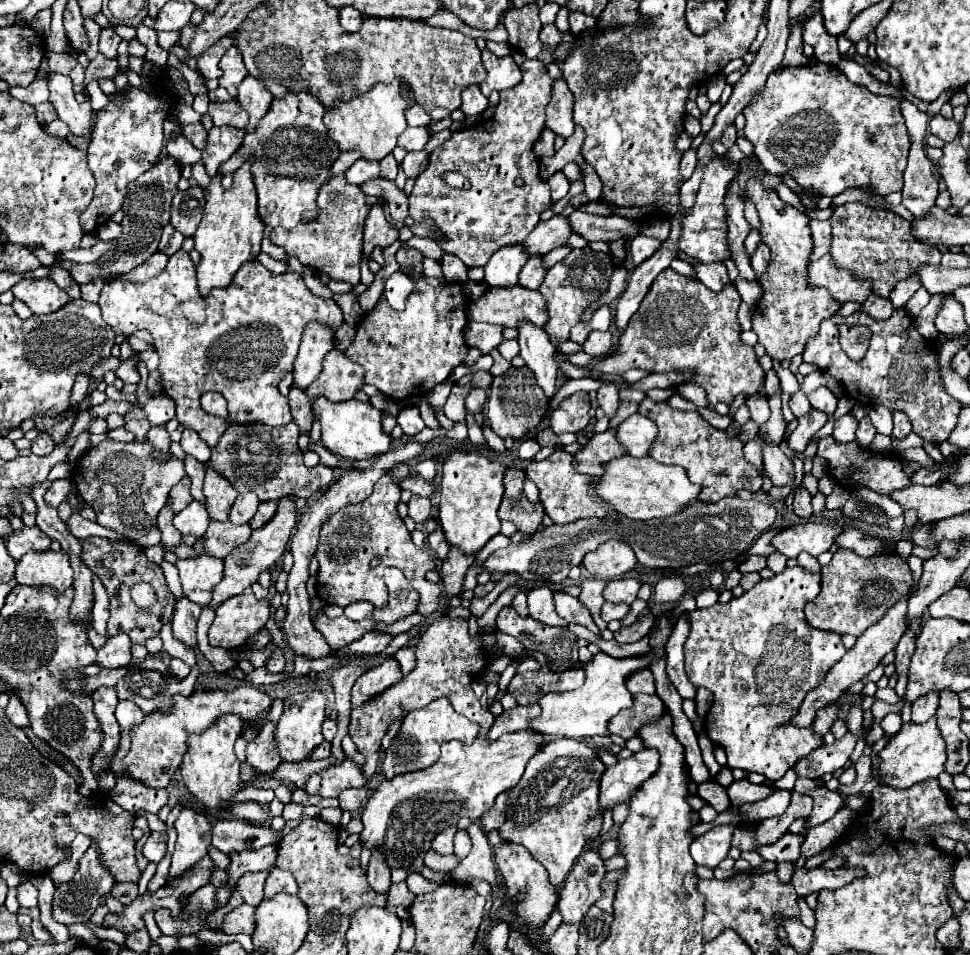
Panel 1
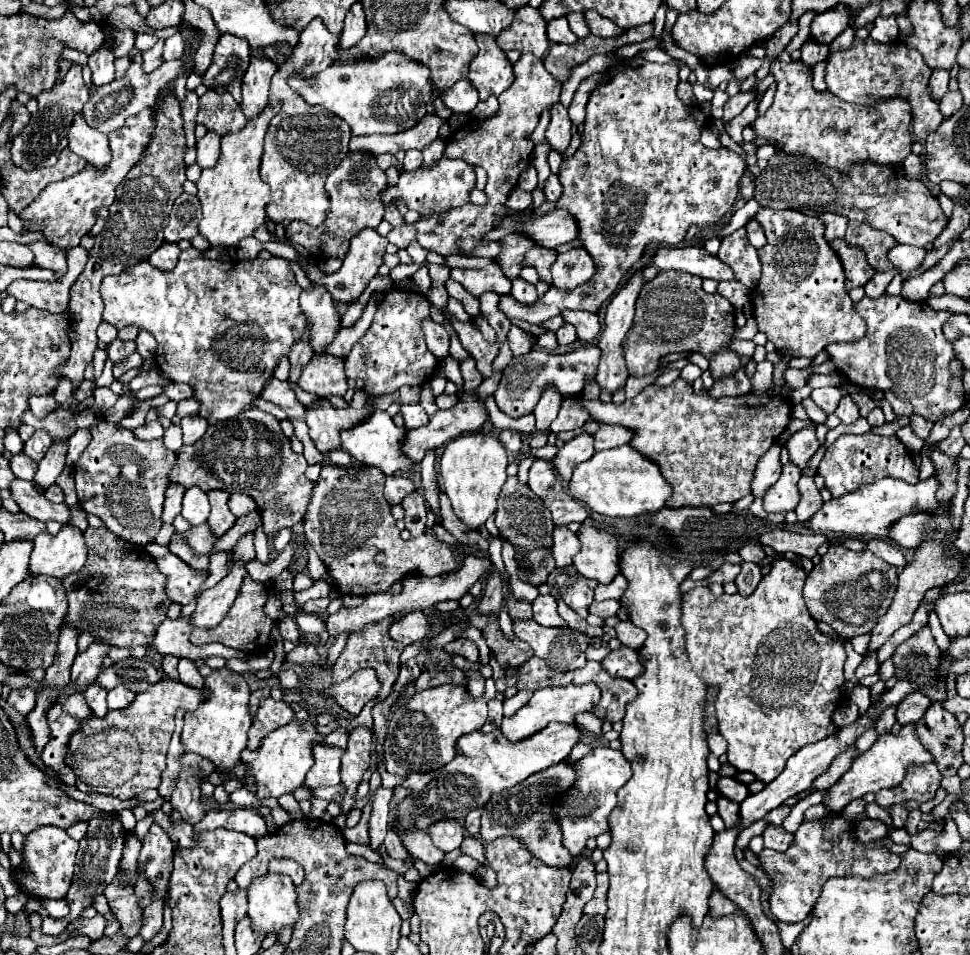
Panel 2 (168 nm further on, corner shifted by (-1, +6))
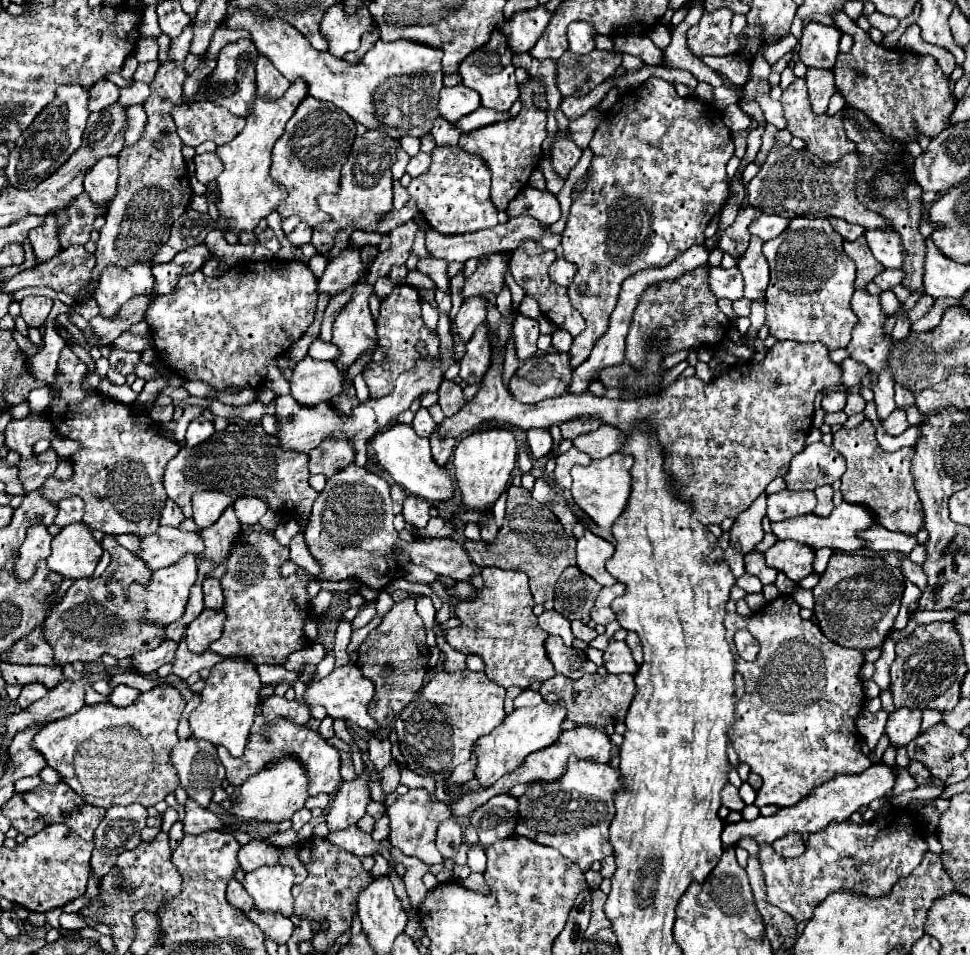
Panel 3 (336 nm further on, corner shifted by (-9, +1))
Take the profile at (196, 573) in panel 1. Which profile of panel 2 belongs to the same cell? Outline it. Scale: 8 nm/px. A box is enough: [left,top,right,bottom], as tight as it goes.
[155,553,207,605]

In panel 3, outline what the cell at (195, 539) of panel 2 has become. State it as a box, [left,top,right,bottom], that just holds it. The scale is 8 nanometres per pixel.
[139,526,205,570]

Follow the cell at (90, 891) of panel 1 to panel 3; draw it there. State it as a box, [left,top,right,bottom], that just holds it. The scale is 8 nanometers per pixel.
[89,804,147,880]

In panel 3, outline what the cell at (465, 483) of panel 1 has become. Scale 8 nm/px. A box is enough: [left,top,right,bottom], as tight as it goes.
[455,430,517,508]

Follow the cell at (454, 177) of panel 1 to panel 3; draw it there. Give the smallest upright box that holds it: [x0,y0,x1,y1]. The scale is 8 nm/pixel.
[407,152,431,176]

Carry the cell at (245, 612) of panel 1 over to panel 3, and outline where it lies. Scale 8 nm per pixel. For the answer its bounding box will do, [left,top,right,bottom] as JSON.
[207,526,309,664]

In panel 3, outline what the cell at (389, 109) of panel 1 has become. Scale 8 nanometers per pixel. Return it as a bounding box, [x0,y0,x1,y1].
[225,6,443,138]

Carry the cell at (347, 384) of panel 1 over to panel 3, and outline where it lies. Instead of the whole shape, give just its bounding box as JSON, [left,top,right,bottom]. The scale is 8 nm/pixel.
[291,356,343,406]

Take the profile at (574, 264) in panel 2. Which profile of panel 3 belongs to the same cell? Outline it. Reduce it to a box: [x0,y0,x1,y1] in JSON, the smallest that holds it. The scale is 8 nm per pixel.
[549,258,577,286]

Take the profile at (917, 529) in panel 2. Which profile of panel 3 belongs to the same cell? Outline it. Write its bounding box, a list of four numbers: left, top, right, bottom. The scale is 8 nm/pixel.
[863,526,919,556]

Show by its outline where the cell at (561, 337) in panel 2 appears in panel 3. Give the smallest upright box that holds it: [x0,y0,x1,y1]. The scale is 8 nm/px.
[553,330,573,352]

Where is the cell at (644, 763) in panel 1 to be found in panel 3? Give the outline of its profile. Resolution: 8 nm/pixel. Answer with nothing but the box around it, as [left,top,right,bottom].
[517,760,623,872]

